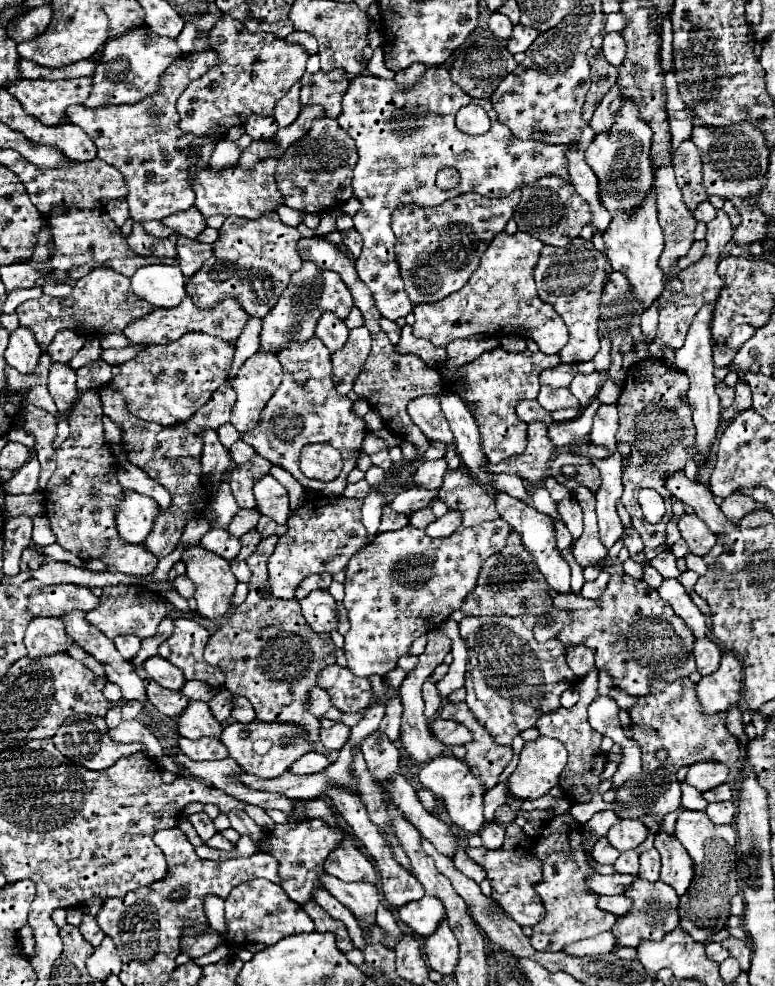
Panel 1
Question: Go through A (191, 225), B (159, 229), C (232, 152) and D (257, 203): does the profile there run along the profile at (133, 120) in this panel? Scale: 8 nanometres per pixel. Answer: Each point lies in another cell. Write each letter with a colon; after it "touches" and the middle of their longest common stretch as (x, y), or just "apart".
A: touches (177, 211)
B: touches (152, 219)
C: touches (211, 153)
D: touches (193, 189)

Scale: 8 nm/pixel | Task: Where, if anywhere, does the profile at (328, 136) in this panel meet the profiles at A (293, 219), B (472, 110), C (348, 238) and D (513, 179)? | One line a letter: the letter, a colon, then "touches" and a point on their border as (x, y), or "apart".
A: touches (294, 209)
B: apart
C: apart
D: touches (355, 149)

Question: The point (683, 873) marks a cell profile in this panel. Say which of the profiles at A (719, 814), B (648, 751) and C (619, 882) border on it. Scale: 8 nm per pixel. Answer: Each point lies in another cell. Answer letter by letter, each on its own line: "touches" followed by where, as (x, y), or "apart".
A: apart
B: apart
C: apart

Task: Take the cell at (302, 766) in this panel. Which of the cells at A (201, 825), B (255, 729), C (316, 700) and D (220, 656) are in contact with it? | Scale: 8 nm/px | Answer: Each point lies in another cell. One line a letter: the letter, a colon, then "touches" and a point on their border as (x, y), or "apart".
A: apart
B: touches (298, 759)
C: apart
D: touches (323, 753)

